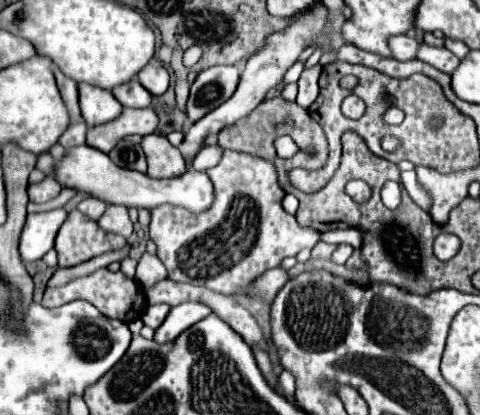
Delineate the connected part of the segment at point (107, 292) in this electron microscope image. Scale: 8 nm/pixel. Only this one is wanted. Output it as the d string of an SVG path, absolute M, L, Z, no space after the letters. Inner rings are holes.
M101 268L101 270L97 270L89 276L77 278L71 284L61 286L57 290L45 290L43 306L45 308L55 308L55 306L63 306L67 302L73 302L77 298L91 302L103 316L119 318L123 322L133 322L133 320L141 318L143 312L145 312L145 298L143 298L141 286L133 278L127 278L123 272L111 272L107 268Z

